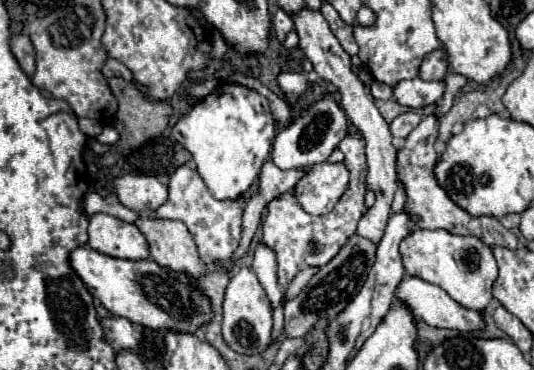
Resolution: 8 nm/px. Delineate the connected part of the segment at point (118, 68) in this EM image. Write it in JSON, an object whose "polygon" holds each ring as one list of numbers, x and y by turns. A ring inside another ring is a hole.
{"polygon":[[108,58,108,60,104,62,104,66,102,66,102,74,104,74,106,78,120,76,120,78,124,78,124,80,128,80,128,82,132,82,132,80,134,80,132,72,128,72,128,68,126,68,122,62,114,60,114,58]]}

